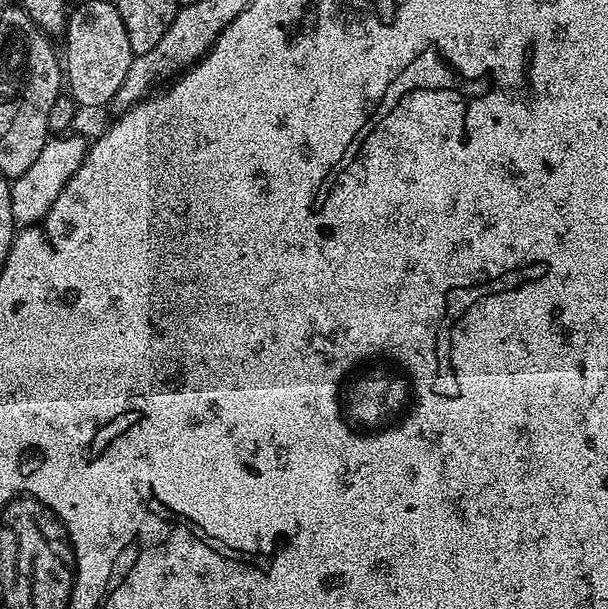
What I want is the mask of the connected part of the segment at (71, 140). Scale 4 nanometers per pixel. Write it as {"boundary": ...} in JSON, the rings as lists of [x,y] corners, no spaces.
{"boundary":[[[56,134],[49,138],[42,146],[42,154],[38,154],[38,158],[34,158],[34,162],[26,170],[26,174],[17,176],[11,181],[10,210],[12,219],[17,225],[38,224],[50,210],[50,206],[54,206],[58,194],[62,194],[62,190],[68,179],[74,174],[74,170],[78,170],[78,166],[82,166],[88,153],[89,141],[72,135]]]}

